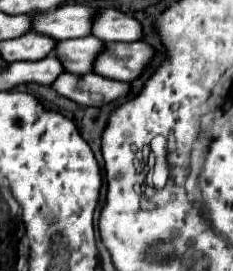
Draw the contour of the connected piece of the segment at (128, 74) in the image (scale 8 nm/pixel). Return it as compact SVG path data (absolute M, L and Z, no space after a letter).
M107 43L107 49L95 61L95 73L117 81L135 81L151 63L155 49L145 43Z

